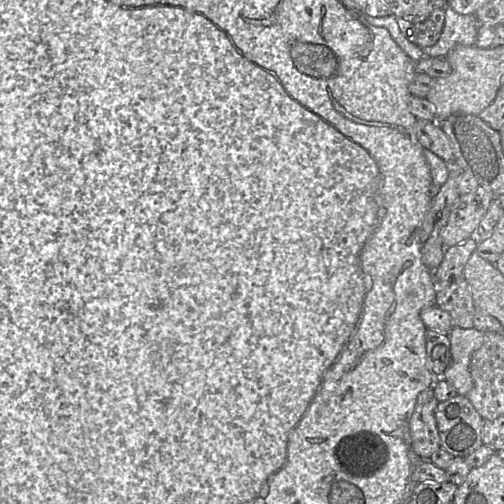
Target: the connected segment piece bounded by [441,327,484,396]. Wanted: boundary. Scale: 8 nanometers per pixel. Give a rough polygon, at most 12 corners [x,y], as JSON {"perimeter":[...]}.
{"perimeter":[[453,327],[451,361],[441,378],[459,395],[473,386],[470,362],[484,332]]}

